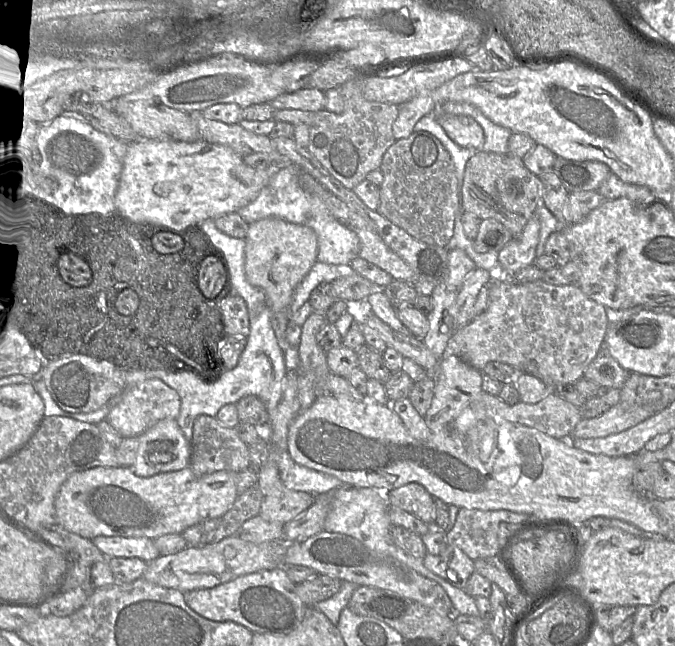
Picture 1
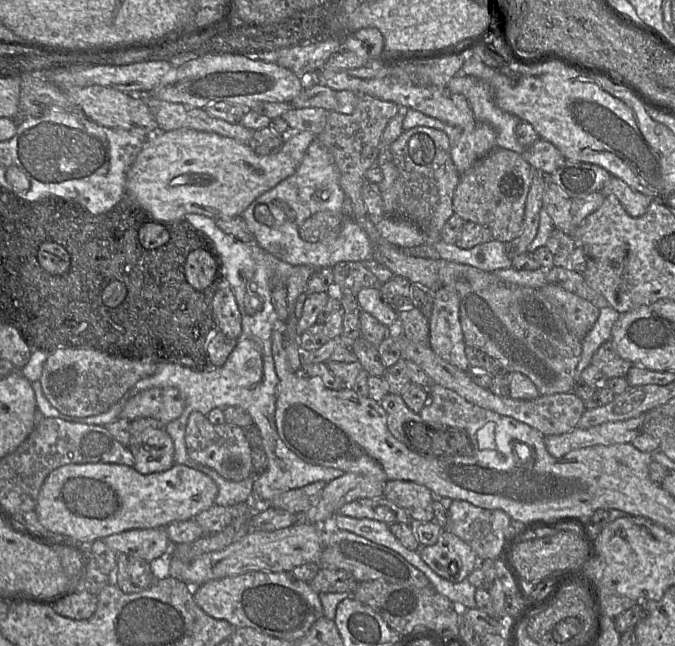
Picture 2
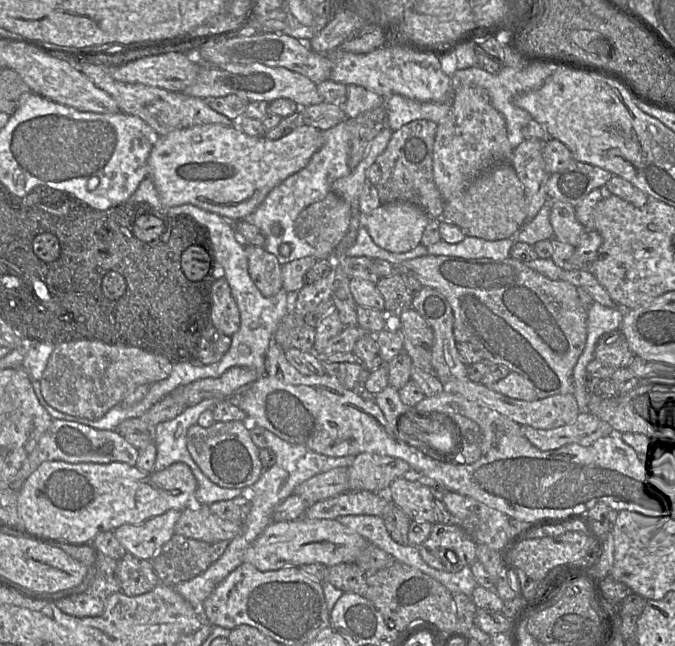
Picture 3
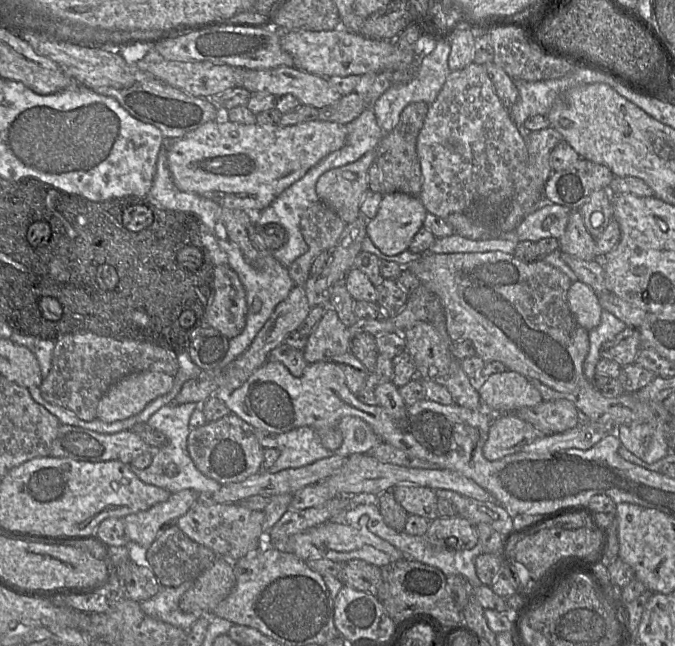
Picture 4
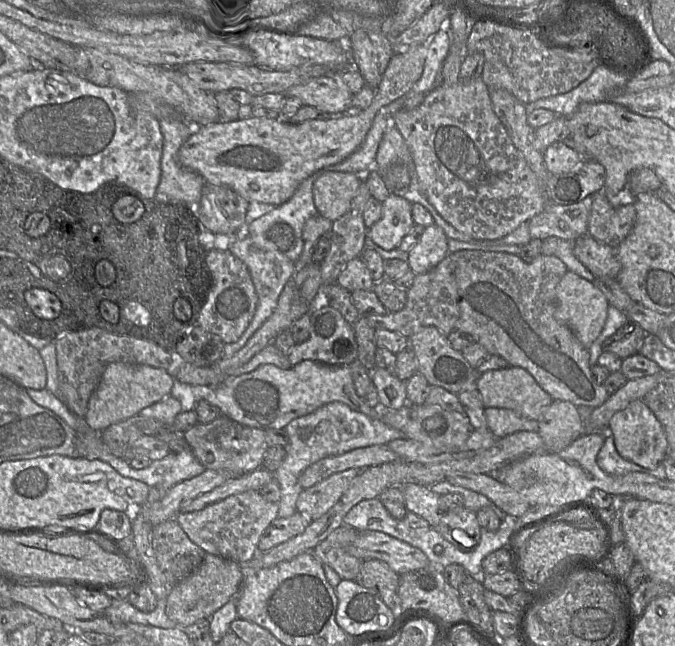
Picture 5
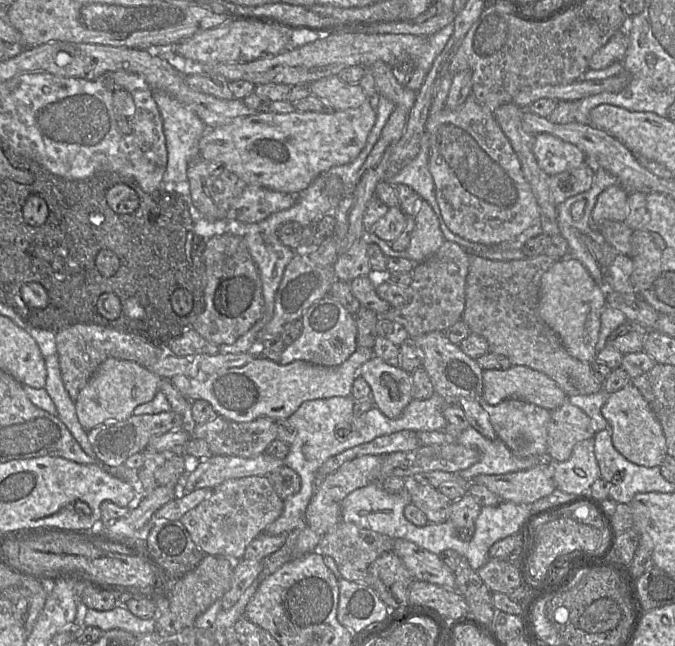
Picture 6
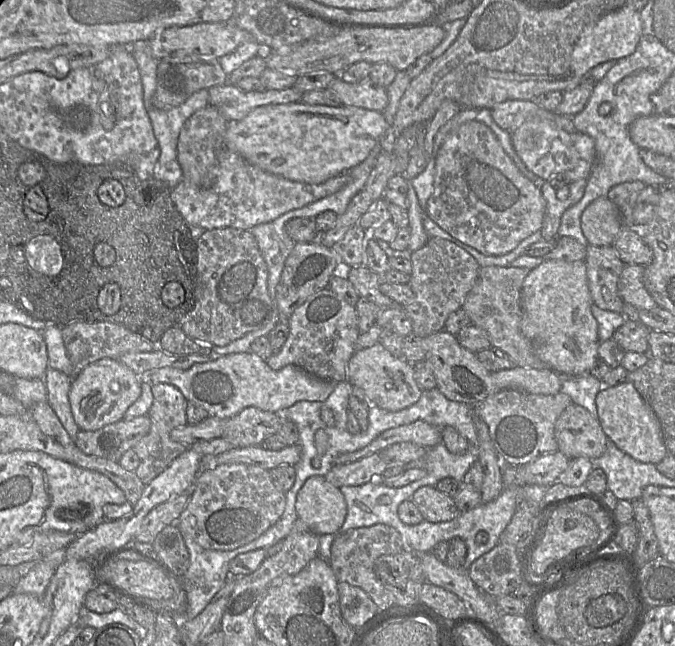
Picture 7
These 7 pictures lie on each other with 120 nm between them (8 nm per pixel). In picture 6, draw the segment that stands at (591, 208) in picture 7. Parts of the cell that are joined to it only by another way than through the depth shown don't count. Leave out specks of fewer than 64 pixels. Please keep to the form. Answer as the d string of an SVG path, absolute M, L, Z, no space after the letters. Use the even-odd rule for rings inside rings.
M619 183L602 191L591 212L591 221L597 227L605 220L623 222L628 216L628 194Z

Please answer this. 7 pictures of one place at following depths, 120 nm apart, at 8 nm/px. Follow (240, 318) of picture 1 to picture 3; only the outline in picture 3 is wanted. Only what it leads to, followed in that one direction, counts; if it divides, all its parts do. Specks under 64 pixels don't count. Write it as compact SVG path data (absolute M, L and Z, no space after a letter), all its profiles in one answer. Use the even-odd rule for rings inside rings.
M220 271L212 287L211 323L230 337L241 327L237 303L232 295L228 281Z

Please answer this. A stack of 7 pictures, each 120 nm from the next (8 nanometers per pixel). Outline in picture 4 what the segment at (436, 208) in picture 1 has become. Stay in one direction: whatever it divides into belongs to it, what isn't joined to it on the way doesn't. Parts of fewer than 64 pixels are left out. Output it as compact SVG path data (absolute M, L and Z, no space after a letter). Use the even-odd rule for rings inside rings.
M425 102L407 105L400 114L397 125L386 133L376 148L376 164L380 172L380 192L382 195L402 192L418 197L423 178L416 151L417 137L423 127L429 106Z

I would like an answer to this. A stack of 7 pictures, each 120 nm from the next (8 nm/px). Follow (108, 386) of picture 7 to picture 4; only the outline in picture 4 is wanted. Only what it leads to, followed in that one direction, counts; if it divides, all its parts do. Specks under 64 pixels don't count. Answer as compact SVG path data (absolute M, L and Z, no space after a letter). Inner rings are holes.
M158 371L129 374L114 384L97 407L97 419L113 423L140 413L151 401L167 394L174 377Z

